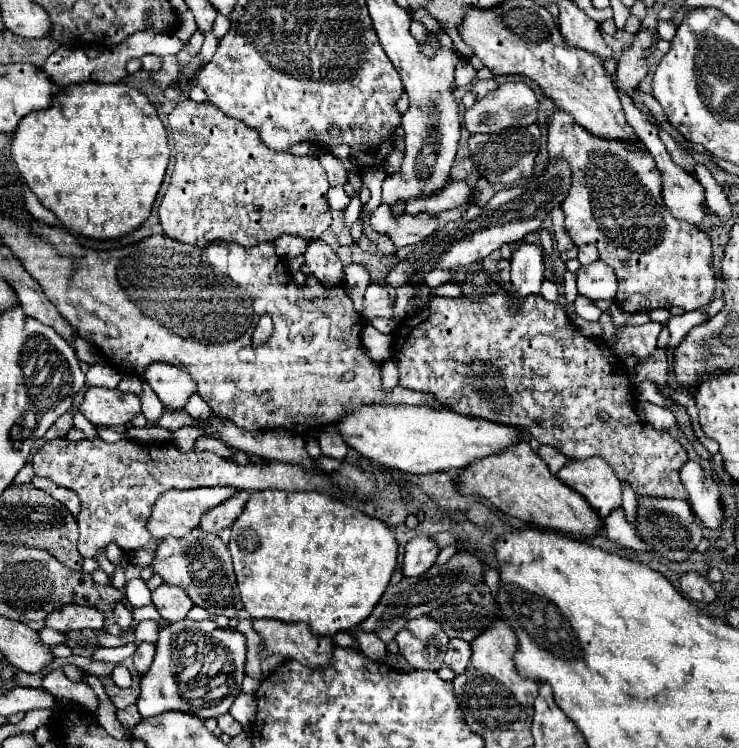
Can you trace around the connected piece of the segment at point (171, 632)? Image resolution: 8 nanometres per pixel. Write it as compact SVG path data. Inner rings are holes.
M182 619L160 627L156 641L156 655L148 673L140 679L140 697L138 713L142 719L158 717L166 711L192 713L198 719L220 717L228 713L232 701L242 691L246 665L246 637L238 629L220 629L214 621L192 621ZM194 661L206 663L206 675L198 675L198 683L182 683L180 673L190 667Z

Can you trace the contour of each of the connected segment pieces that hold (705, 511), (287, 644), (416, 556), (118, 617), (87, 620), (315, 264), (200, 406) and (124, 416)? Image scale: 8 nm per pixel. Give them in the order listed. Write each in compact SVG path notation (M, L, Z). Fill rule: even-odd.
M686 461L682 465L680 479L684 489L688 491L688 503L694 515L702 521L702 525L718 529L722 525L718 483L708 473L704 473L700 463L696 461Z
M250 619L250 623L262 639L260 661L266 661L272 655L282 655L284 659L294 659L306 667L328 665L334 647L332 639L308 633L308 625L276 619Z
M428 535L414 537L406 545L406 553L404 553L404 565L402 565L404 577L418 577L424 571L428 571L434 565L438 551L440 549L434 545L434 541Z
M118 601L118 603L114 605L114 621L116 621L122 629L128 629L130 623L132 623L132 613L124 607L122 601Z
M62 605L46 615L44 627L56 629L60 633L78 631L78 629L94 629L100 631L104 627L104 613L96 607L84 605Z
M310 239L304 251L304 267L322 285L334 287L344 283L344 269L336 253L322 239Z
M194 393L194 395L186 401L184 411L186 411L188 415L192 415L192 417L208 417L208 415L212 415L212 409L198 397L198 393Z
M92 387L84 393L80 411L94 425L116 427L128 423L140 411L140 401L132 393L120 393L116 389L106 387Z

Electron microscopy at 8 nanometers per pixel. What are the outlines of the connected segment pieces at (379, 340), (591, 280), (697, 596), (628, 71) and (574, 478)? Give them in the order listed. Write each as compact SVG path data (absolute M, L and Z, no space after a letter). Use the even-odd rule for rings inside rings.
M368 323L362 333L362 347L370 359L374 359L378 365L384 365L382 359L392 355L392 335L384 335Z
M594 261L578 269L578 293L596 301L596 299L614 299L616 295L616 275L612 267L604 261Z
M696 571L684 573L680 577L680 587L682 587L682 593L694 601L706 601L708 603L708 601L714 601L714 597L716 597L716 591L712 589L710 581Z
M640 29L636 33L636 41L624 49L622 57L618 59L616 79L618 87L624 89L628 95L638 87L638 83L646 75L646 59L644 51L654 43L654 35L648 29Z
M600 457L574 459L566 463L558 471L558 479L574 491L580 491L600 517L608 517L608 513L622 503L620 479Z

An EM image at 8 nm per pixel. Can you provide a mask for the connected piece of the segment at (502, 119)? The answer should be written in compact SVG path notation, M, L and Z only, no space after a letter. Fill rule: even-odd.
M504 83L498 89L490 91L484 99L476 101L464 113L464 127L470 133L500 133L508 127L526 127L538 115L538 97L526 83Z

